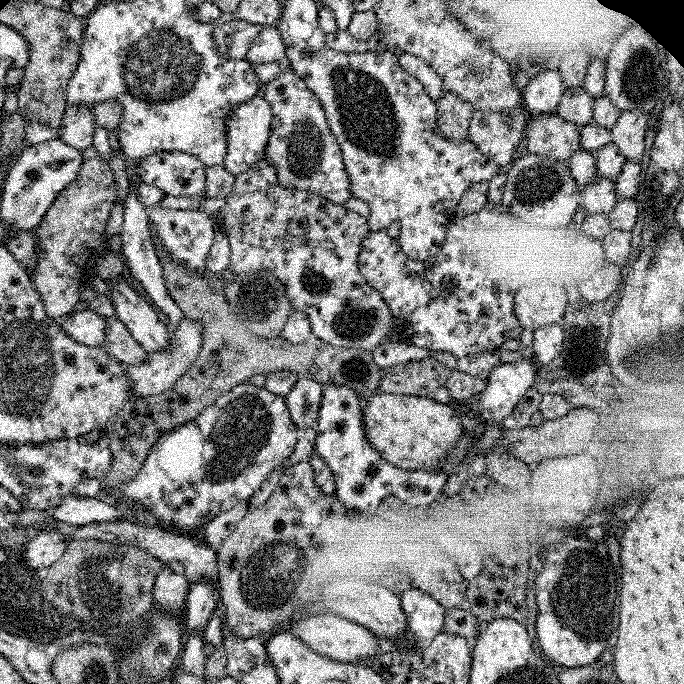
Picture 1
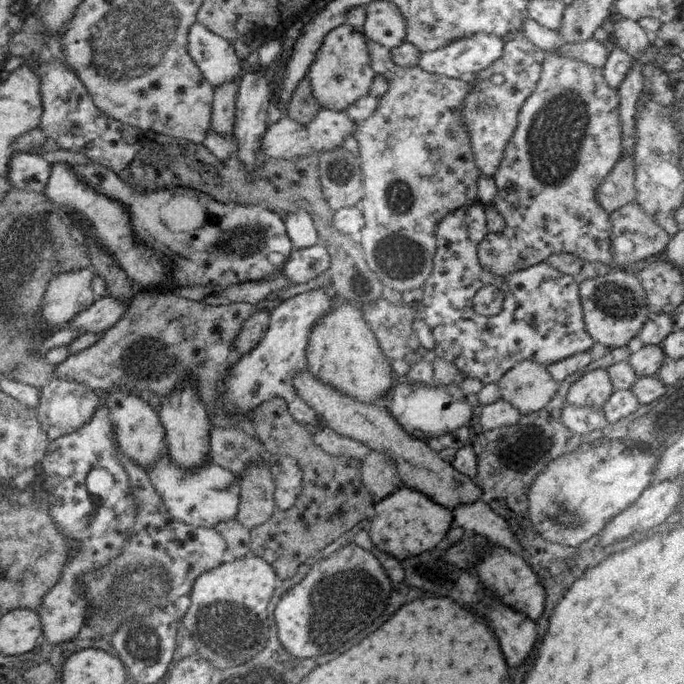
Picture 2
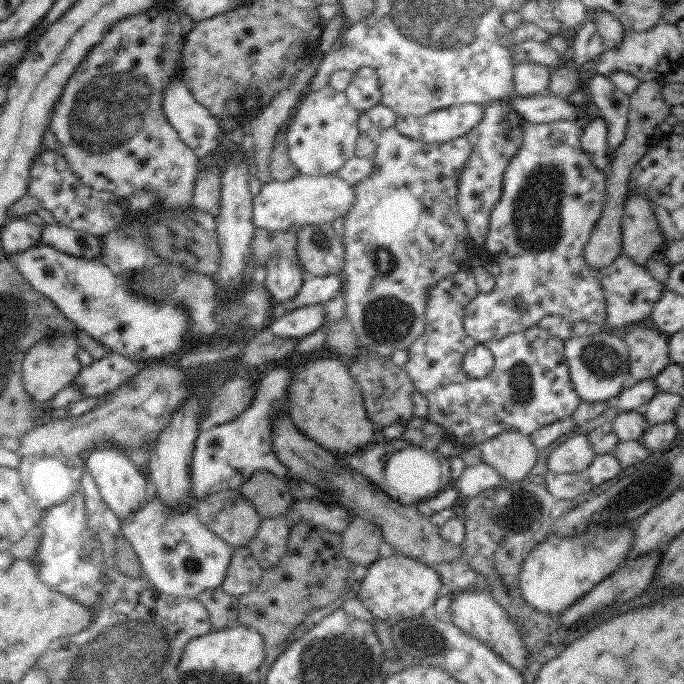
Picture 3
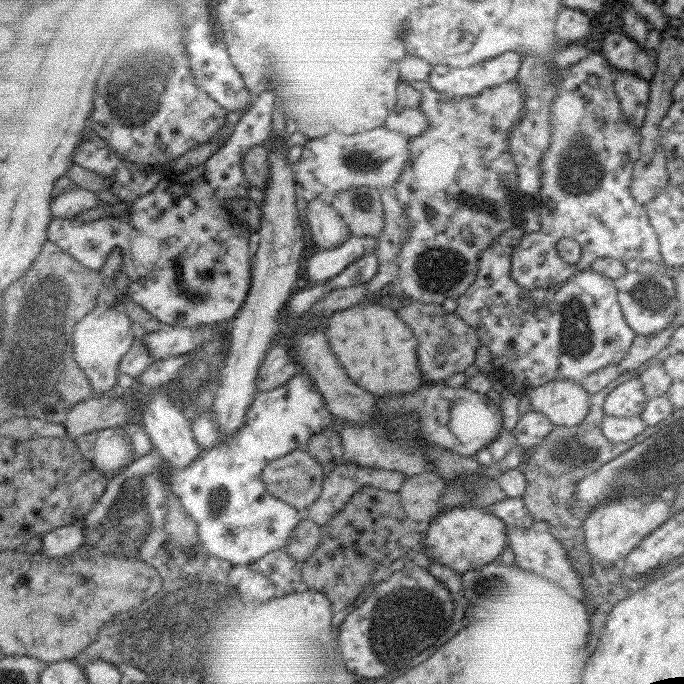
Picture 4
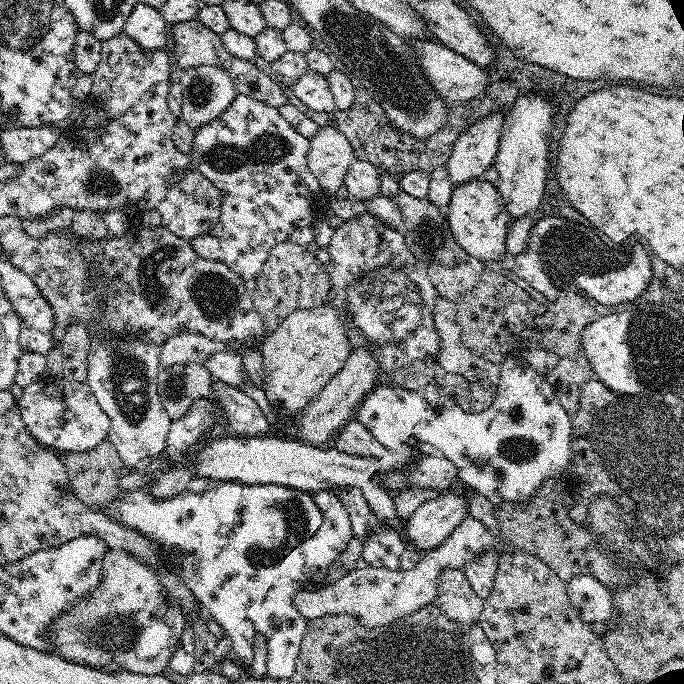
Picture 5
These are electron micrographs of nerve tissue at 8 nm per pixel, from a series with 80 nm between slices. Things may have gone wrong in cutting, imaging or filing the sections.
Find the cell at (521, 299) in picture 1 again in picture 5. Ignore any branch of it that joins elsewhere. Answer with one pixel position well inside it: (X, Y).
(330, 155)

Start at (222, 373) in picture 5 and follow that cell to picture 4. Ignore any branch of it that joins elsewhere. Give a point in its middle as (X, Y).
(361, 273)

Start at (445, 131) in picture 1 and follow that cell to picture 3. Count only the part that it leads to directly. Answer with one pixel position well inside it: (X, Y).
(648, 109)

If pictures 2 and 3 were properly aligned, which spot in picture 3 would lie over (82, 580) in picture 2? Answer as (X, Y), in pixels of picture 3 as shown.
(72, 648)

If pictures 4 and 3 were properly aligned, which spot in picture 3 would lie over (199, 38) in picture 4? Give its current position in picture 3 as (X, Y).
(164, 72)

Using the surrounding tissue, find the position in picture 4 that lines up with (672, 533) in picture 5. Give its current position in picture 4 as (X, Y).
(102, 641)

